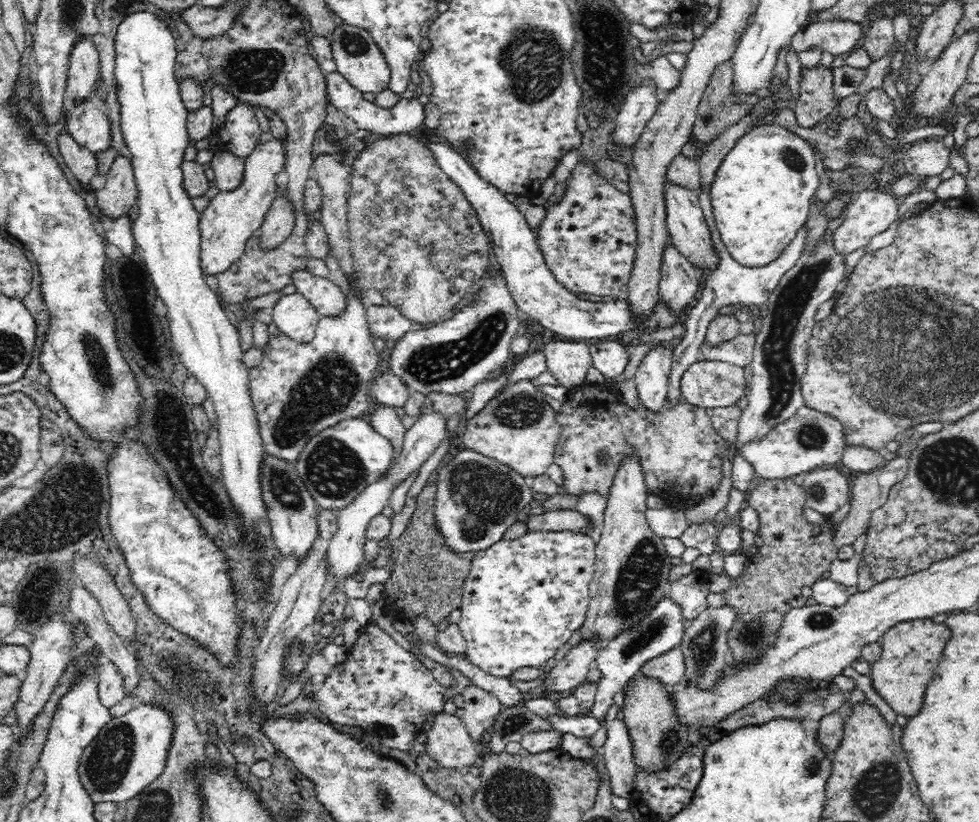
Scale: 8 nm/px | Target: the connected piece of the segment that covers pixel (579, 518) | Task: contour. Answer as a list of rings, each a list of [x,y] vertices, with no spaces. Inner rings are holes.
[[[576,509],[552,510],[531,515],[527,527],[533,531],[584,531],[589,530],[589,520]]]

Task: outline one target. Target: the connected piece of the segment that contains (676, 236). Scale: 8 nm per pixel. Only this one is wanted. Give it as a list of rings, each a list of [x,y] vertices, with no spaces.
[[[670,181],[667,182],[666,197],[664,198],[667,202],[667,230],[671,245],[681,252],[697,270],[700,270],[702,276],[710,276],[719,268],[720,255],[719,251],[715,249],[715,242],[697,194],[696,190],[682,188]]]

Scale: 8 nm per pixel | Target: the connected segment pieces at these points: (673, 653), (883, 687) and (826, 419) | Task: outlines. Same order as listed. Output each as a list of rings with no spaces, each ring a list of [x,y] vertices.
[[[679,647],[672,648],[646,662],[639,671],[640,674],[659,679],[665,685],[673,685],[685,676],[685,657]]]
[[[932,618],[909,619],[888,629],[880,644],[882,653],[876,663],[871,664],[871,684],[876,692],[898,715],[912,716],[922,706],[924,690],[938,666],[946,644],[952,639],[952,629],[947,624],[938,624]]]
[[[804,405],[786,422],[770,430],[762,440],[748,444],[742,453],[752,463],[757,477],[785,479],[818,468],[839,467],[846,447],[847,437],[840,419]]]

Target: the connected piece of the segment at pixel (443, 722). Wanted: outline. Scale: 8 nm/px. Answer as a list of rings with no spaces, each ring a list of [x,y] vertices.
[[[442,713],[436,715],[434,726],[427,732],[425,748],[425,752],[432,753],[432,759],[436,760],[438,764],[458,771],[468,770],[479,755],[479,749],[468,734],[464,722],[455,714]]]

